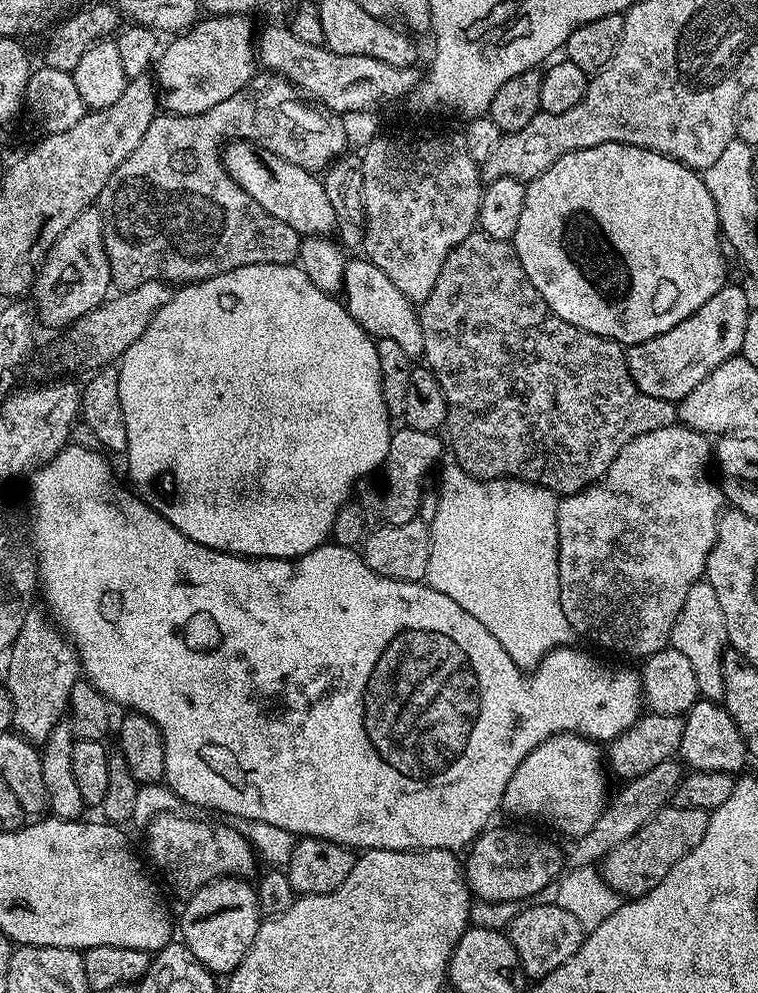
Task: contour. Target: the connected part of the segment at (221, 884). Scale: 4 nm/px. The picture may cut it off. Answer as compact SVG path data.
M223 876L213 884L204 884L187 897L184 913L178 916L178 932L190 954L213 974L230 974L240 965L254 934L258 934L262 917L256 889L247 879Z

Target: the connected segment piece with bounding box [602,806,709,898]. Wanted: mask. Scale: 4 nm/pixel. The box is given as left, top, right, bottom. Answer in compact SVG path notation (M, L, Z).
M671 806L663 808L661 812L654 814L654 818L650 818L650 822L646 822L646 826L642 826L642 830L638 830L638 834L626 838L626 842L614 846L614 850L603 856L604 881L624 898L644 896L654 890L654 886L658 886L658 882L662 882L662 878L666 878L666 874L674 870L677 862L686 858L686 854L690 854L690 850L694 850L694 846L702 842L708 818L709 813L702 810Z

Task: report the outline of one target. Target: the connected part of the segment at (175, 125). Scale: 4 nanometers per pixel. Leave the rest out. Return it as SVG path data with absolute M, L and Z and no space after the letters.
M275 74L253 76L252 81L246 87L238 90L238 94L230 94L230 98L226 98L226 102L218 102L218 106L210 106L210 110L206 110L202 114L190 114L189 116L157 114L150 122L146 134L142 134L142 142L138 142L138 150L134 150L134 154L130 154L130 158L126 158L126 162L122 162L122 166L118 166L118 170L114 170L114 174L110 174L106 186L102 186L98 197L98 207L104 227L104 250L110 262L113 289L129 292L134 290L134 286L142 286L142 282L154 282L155 280L163 280L173 286L183 286L229 272L238 266L297 263L302 239L300 233L294 231L290 226L286 226L286 222L266 214L266 210L262 210L262 206L258 206L258 202L254 202L254 198L250 198L250 194L246 194L246 190L242 190L242 186L238 186L238 182L234 182L234 178L230 178L230 174L224 169L222 145L234 140L247 140L248 143L256 145L259 149L270 150L270 154L278 154L278 158L286 158L286 162L294 162L294 166L302 166L307 172L315 173L327 169L329 163L337 156L345 155L346 149L349 147L346 133L337 113L330 112L328 109L302 98L301 93L296 91L290 81L283 80Z

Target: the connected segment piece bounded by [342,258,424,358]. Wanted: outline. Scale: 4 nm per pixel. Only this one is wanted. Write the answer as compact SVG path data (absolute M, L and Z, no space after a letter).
M367 258L359 259L349 259L344 266L344 307L369 336L391 338L393 342L398 342L398 346L402 346L402 350L406 350L408 356L423 357L422 326L417 309L406 298L406 294L402 294L402 290L398 290L398 286L394 286L394 282L390 282L382 270L378 270L378 266L374 266Z

